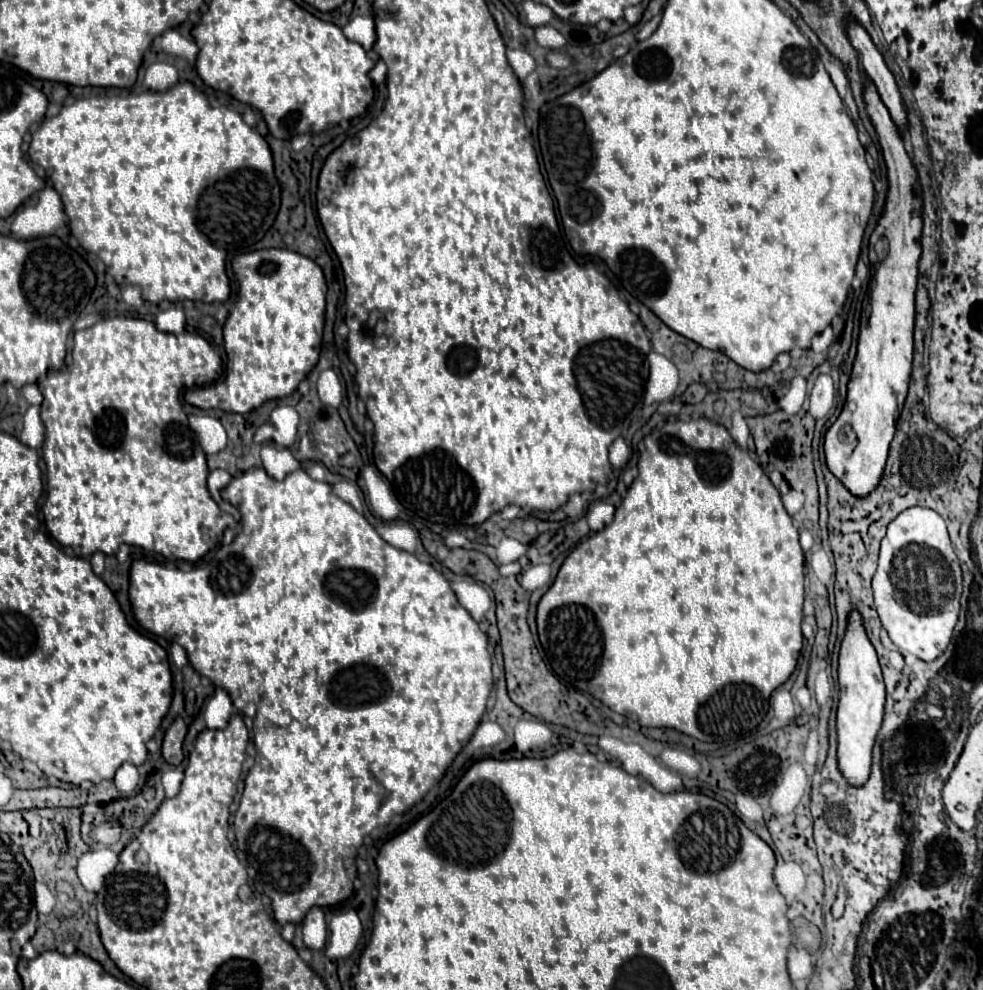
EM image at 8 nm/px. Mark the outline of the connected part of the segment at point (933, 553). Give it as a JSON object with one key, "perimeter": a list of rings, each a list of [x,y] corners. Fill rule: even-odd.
{"perimeter":[[[928,507],[904,509],[890,521],[888,533],[882,539],[878,569],[872,577],[874,605],[884,629],[907,666],[914,665],[917,659],[934,661],[950,643],[960,611],[956,579],[950,579],[950,549],[944,519]],[[928,579],[944,579],[938,589],[948,589],[948,595],[930,595]]]}

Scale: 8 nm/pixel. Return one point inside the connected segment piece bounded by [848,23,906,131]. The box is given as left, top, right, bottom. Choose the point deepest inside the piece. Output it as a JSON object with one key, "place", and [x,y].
{"place":[872,63]}

